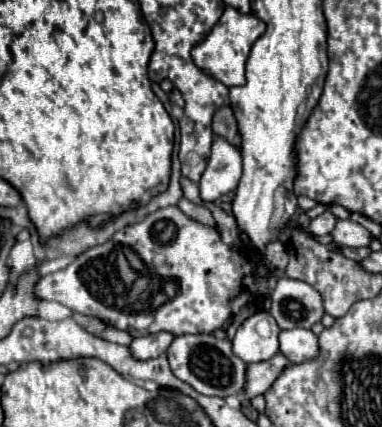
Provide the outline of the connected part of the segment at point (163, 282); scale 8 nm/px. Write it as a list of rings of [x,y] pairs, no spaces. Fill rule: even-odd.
[[[165,207],[151,213],[143,221],[117,231],[113,239],[85,251],[69,267],[41,277],[33,291],[39,299],[53,299],[75,313],[99,317],[105,323],[131,333],[133,337],[145,337],[147,333],[159,331],[169,331],[175,335],[211,333],[221,329],[231,315],[249,303],[249,291],[241,287],[239,271],[253,267],[255,261],[251,255],[245,261],[239,251],[231,251],[221,241],[217,229],[185,217],[179,207]]]

